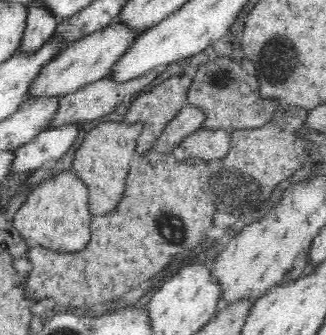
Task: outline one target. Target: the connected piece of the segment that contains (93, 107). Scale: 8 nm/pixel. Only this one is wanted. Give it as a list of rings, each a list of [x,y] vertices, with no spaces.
[[[160,70],[149,71],[149,73],[145,73],[145,75],[137,77],[137,79],[129,79],[129,82],[123,83],[114,81],[112,78],[102,77],[99,81],[81,87],[75,93],[64,95],[58,101],[57,111],[51,118],[46,129],[55,129],[55,127],[61,125],[78,125],[78,127],[82,128],[85,123],[93,121],[97,117],[110,114],[117,105],[123,103],[123,99],[127,95],[137,96],[139,93],[142,93],[143,87],[149,85],[159,74]]]

